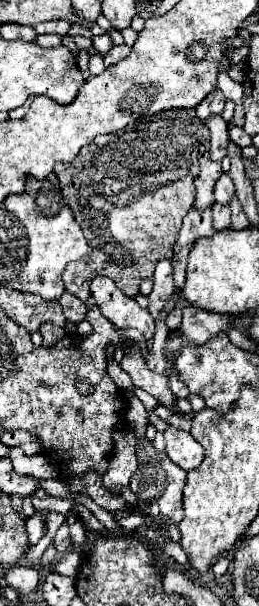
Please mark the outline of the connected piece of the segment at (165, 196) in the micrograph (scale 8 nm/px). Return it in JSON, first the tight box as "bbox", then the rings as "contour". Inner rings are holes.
{"bbox":[56,109,208,301],"contour":[[[172,109],[128,123],[122,131],[100,135],[94,139],[94,143],[86,145],[72,163],[56,167],[58,177],[66,177],[62,185],[64,201],[72,209],[88,245],[92,247],[88,257],[70,263],[64,269],[64,285],[68,293],[88,301],[90,279],[106,275],[124,295],[138,295],[140,283],[152,277],[156,263],[172,257],[172,247],[178,239],[182,219],[192,209],[194,201],[198,149],[208,137],[208,127],[196,117],[194,109]]]}

